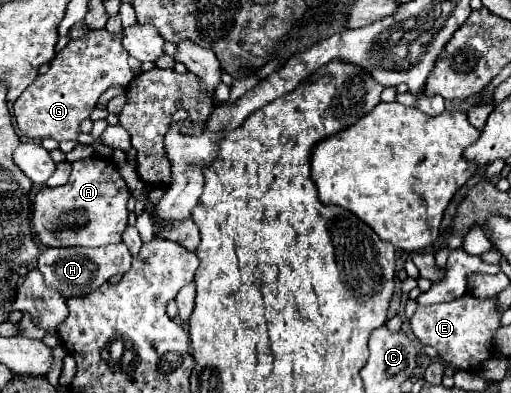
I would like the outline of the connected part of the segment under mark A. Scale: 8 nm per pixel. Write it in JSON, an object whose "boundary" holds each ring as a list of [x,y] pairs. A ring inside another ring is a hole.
{"boundary":[[[91,155],[87,159],[79,159],[71,163],[71,175],[69,181],[61,187],[43,187],[33,201],[33,233],[35,239],[45,247],[101,247],[107,243],[121,241],[121,233],[127,225],[127,201],[131,197],[131,191],[123,177],[119,175],[115,163],[101,155]]]}

